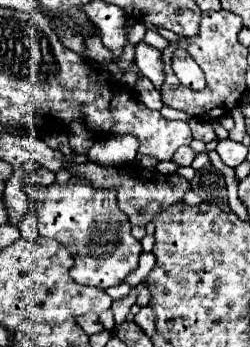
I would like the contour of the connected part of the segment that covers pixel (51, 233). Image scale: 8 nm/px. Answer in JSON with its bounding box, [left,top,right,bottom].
[24,180,142,288]

